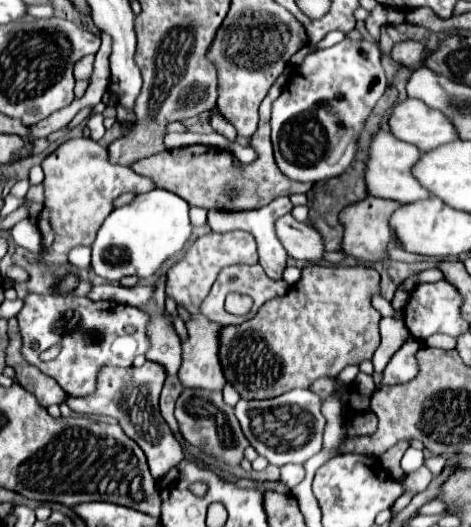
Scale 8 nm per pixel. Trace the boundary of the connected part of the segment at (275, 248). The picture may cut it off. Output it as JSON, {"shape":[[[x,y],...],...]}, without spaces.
{"shape":[[[277,197],[275,201],[271,201],[269,205],[261,207],[261,209],[255,209],[255,211],[247,211],[247,213],[223,213],[223,211],[209,211],[209,227],[215,231],[215,233],[229,233],[233,229],[241,229],[241,231],[247,231],[255,237],[257,241],[257,249],[259,249],[259,265],[263,267],[263,271],[267,273],[267,277],[271,279],[281,279],[281,273],[287,265],[287,251],[285,247],[281,245],[281,241],[277,241],[277,233],[275,233],[275,221],[279,217],[283,217],[287,213],[287,209],[291,209],[291,201],[289,197]]]}

